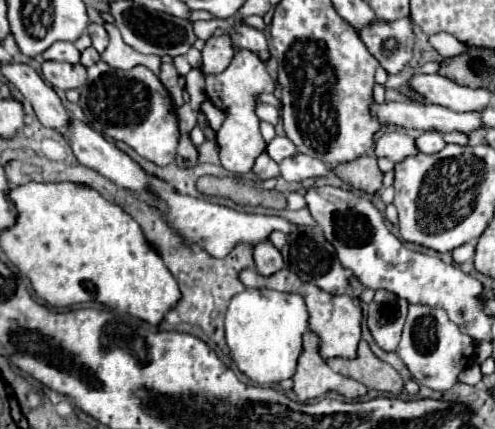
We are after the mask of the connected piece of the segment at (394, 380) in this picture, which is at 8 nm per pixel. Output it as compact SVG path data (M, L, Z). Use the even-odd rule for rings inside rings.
M364 339L358 345L356 359L334 357L334 359L326 359L326 363L336 373L342 373L344 377L358 381L358 383L366 385L368 389L376 389L376 391L384 391L384 393L392 393L392 395L400 395L404 389L404 381L398 375L398 371L392 365L378 359L370 351L370 347Z

